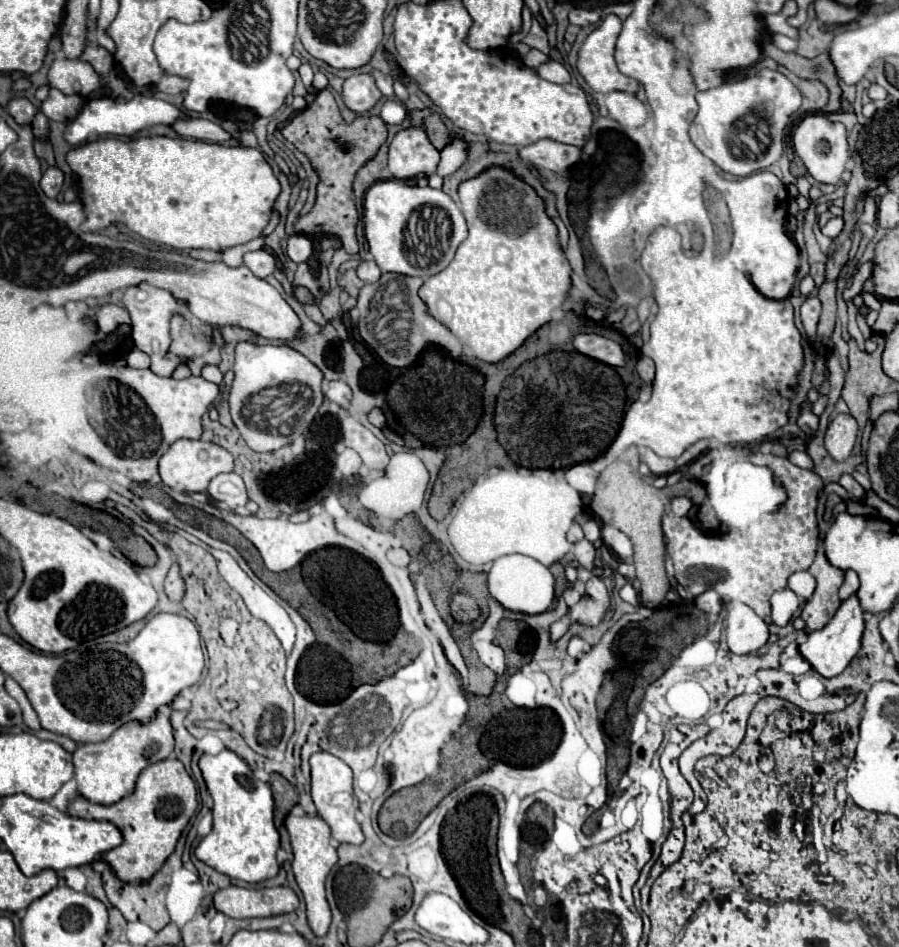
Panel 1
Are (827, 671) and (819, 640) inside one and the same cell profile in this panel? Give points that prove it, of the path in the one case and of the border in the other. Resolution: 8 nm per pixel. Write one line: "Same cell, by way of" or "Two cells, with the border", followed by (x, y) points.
Same cell, by way of (826, 671), (819, 662)

